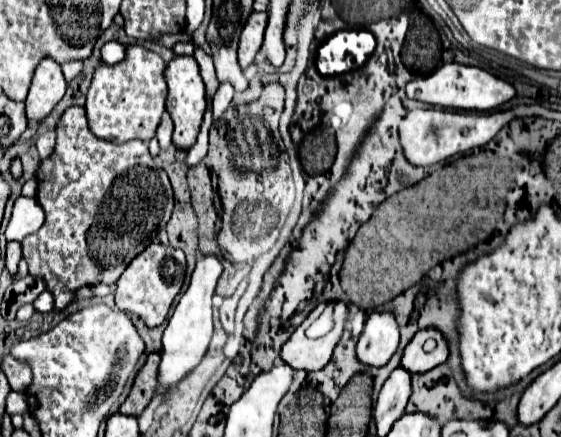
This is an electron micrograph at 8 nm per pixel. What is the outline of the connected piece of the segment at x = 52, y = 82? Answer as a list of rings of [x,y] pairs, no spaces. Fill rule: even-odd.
[[[42,58],[36,66],[32,86],[26,98],[26,116],[28,120],[42,120],[52,112],[52,108],[62,100],[66,92],[66,78],[62,66],[52,62],[52,58]]]

